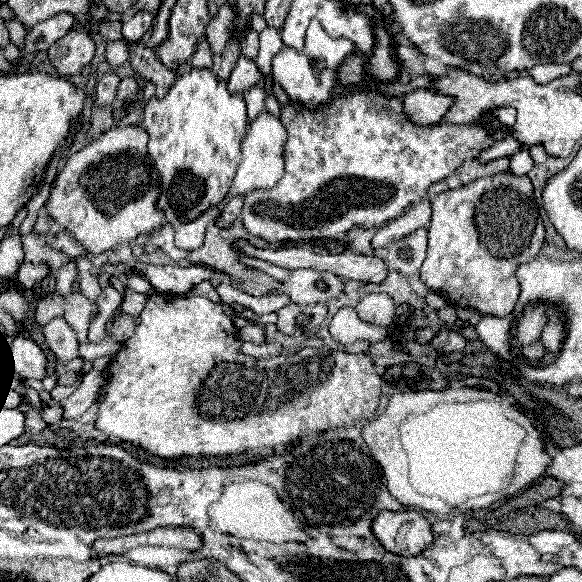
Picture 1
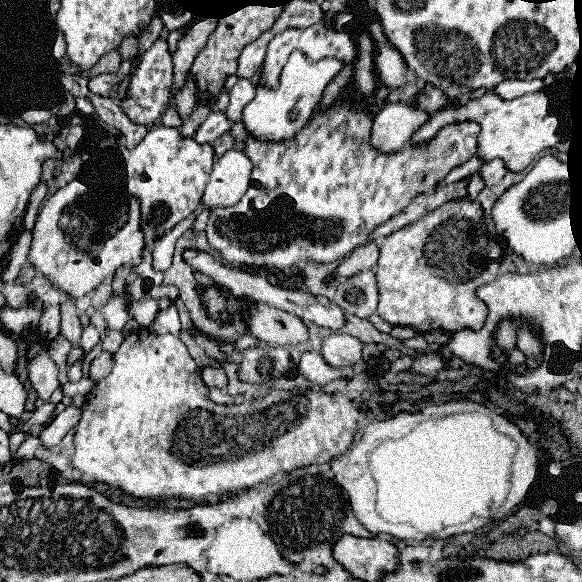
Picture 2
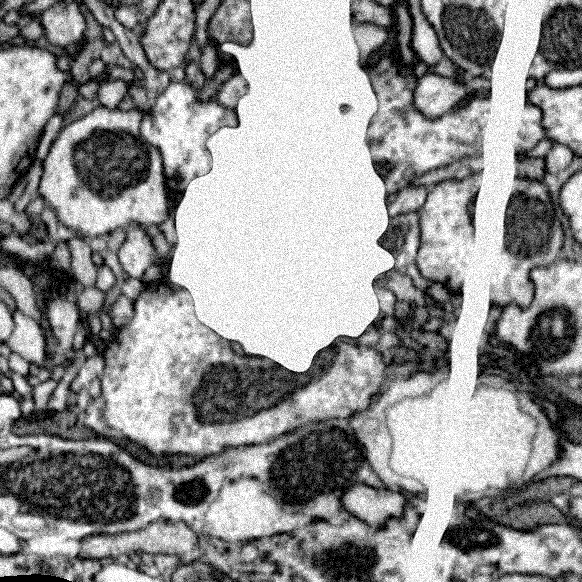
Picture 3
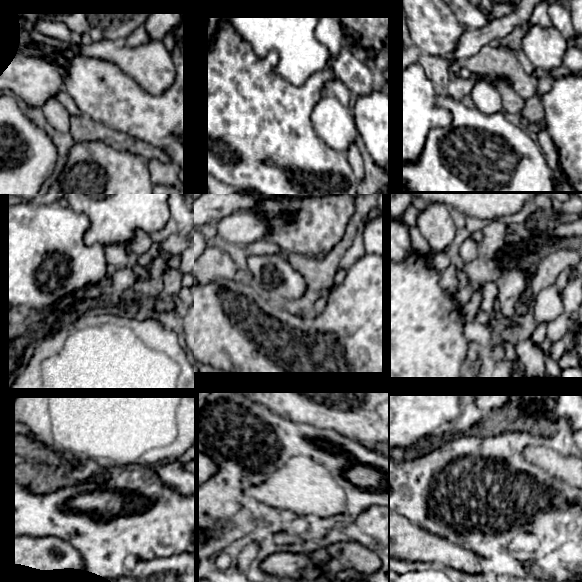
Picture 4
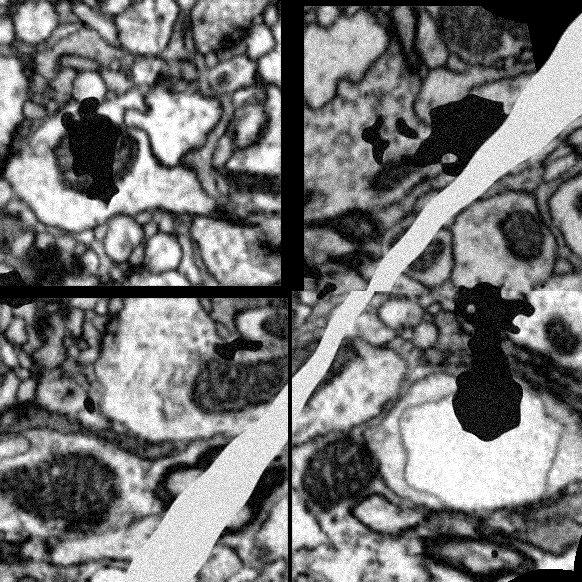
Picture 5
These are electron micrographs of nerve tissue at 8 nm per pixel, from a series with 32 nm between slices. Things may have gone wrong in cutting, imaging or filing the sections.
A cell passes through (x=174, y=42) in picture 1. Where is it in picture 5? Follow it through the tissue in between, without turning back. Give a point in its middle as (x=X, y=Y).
(x=144, y=29)

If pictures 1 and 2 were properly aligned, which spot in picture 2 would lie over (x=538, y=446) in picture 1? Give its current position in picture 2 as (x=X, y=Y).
(x=525, y=462)

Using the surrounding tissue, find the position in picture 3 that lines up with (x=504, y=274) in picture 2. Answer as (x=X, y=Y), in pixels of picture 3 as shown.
(x=562, y=260)

